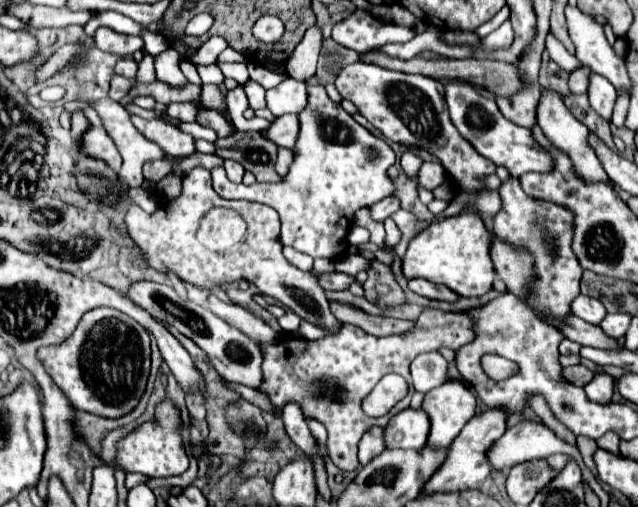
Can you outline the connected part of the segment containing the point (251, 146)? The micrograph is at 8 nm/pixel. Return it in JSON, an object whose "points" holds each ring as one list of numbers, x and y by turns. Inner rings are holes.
{"points":[[235,133,229,139,215,141,215,153,223,159,233,159,249,169,257,181,283,181,275,171,277,145,259,137,259,133]]}

